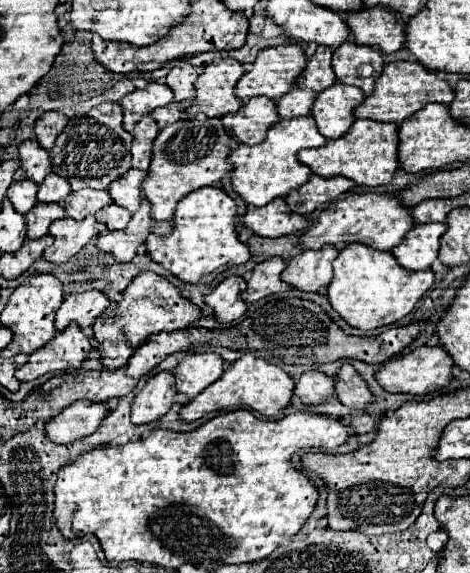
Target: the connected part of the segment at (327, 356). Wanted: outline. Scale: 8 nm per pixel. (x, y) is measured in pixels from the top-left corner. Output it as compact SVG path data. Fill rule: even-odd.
M413 321L403 327L387 329L377 337L345 335L343 329L333 331L333 335L329 335L329 343L325 343L325 347L321 347L313 359L317 359L317 365L333 363L337 359L359 359L365 363L381 365L399 355L415 337L419 337L421 331L425 331L425 327L427 321Z

